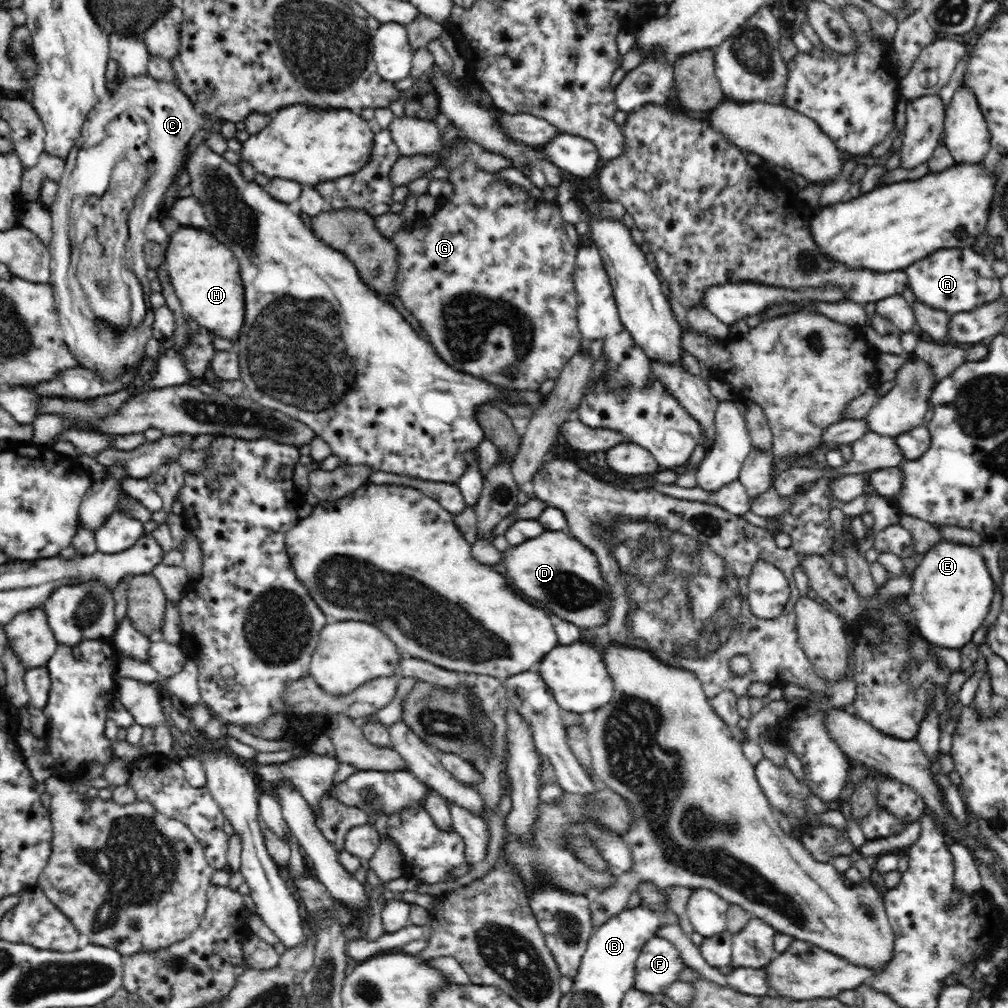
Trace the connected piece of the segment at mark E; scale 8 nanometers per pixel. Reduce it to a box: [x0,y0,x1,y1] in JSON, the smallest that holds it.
[908,539,994,650]

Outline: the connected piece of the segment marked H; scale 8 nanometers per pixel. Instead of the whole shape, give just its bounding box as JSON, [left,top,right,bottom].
[165,225,245,341]

